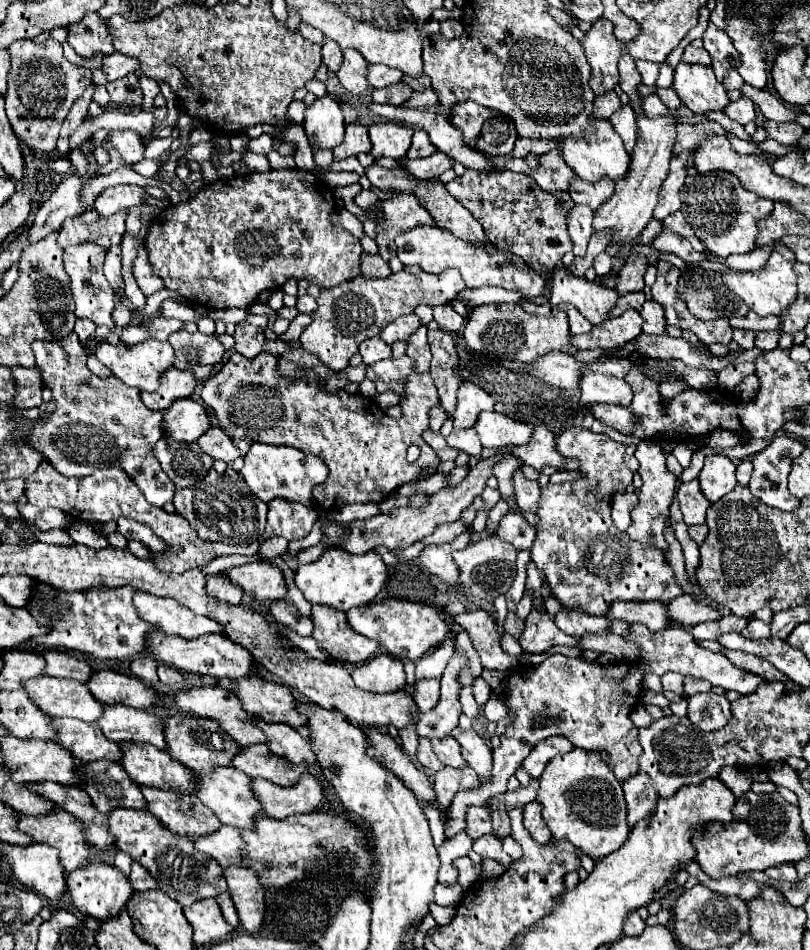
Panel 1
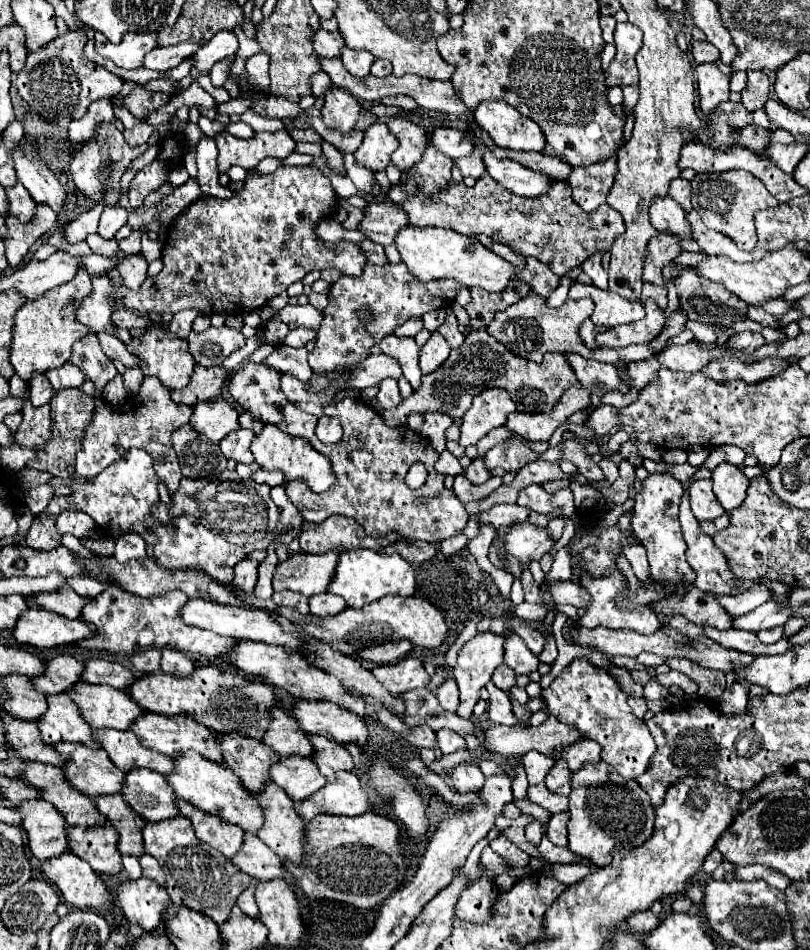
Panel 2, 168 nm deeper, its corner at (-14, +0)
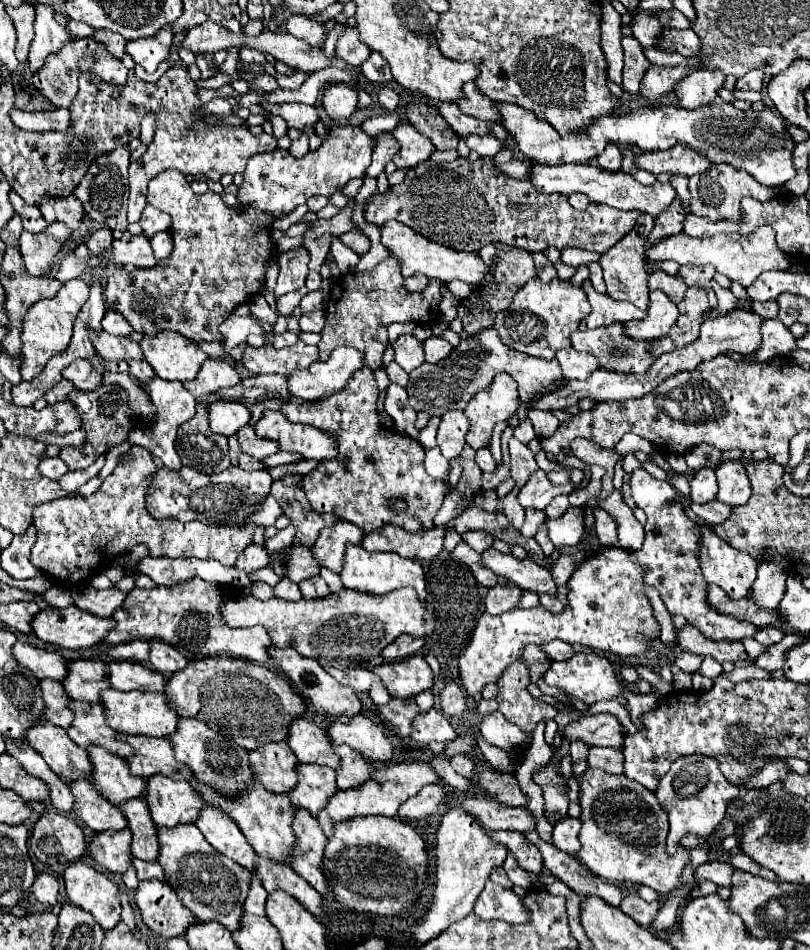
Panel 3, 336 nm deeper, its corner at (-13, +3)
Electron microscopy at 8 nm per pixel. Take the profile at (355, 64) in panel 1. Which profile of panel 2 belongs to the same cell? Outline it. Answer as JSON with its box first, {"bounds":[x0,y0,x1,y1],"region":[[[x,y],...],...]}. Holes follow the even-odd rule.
{"bounds":[342,46,374,78],"region":[[[344,46],[342,50],[342,62],[344,62],[344,68],[358,76],[358,78],[366,78],[370,74],[370,66],[374,62],[374,56],[370,52],[364,52],[364,50],[352,50],[348,46]]]}

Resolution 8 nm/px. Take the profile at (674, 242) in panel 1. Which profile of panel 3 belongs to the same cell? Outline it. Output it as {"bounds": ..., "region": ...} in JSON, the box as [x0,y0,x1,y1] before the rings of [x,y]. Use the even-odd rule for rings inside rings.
{"bounds":[529,163,677,217],"region":[[[533,163],[533,167],[529,169],[529,183],[535,187],[537,193],[561,193],[561,195],[585,193],[593,203],[605,203],[609,207],[623,209],[623,211],[639,209],[653,217],[657,217],[661,211],[665,211],[677,197],[671,183],[655,181],[653,185],[641,185],[639,181],[635,181],[631,175],[627,175],[623,171],[609,173],[609,171],[601,171],[599,167],[589,165],[589,163],[569,163],[569,165],[553,165],[553,167]]]}

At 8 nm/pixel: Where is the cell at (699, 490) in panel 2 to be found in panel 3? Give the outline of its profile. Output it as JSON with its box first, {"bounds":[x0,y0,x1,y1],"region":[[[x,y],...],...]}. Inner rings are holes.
{"bounds":[689,467,717,505],"region":[[[711,467],[695,471],[695,475],[689,481],[689,485],[691,485],[691,501],[693,503],[705,505],[709,501],[715,501],[717,481],[715,481],[715,473],[713,473]]]}

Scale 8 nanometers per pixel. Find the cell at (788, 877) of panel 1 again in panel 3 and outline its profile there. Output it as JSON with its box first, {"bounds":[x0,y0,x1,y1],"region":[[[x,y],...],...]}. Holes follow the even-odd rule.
{"bounds":[695,861,735,887],"region":[[[707,861],[707,863],[703,863],[695,871],[695,877],[697,877],[697,881],[713,881],[719,887],[729,887],[731,877],[733,877],[733,871],[735,871],[735,867],[729,865],[729,863]]]}

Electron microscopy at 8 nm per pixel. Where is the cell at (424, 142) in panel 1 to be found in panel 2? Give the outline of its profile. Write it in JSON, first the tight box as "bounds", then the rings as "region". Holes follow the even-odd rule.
{"bounds":[432,128,474,158],"region":[[[436,128],[432,134],[434,146],[450,158],[464,158],[474,152],[474,142],[464,138],[464,132],[456,128]]]}

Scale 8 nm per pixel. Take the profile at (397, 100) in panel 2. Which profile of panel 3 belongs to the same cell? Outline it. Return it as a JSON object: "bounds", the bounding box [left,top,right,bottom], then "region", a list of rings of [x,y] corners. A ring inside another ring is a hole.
{"bounds":[377,87,399,111],"region":[[[377,87],[377,97],[381,107],[387,111],[395,111],[399,107],[399,95],[389,87]]]}

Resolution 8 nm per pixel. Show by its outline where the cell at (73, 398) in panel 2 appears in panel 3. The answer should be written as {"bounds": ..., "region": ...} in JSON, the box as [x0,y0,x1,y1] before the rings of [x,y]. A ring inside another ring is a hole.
{"bounds":[59,385,133,471],"region":[[[101,385],[93,391],[81,391],[73,389],[67,399],[75,405],[79,417],[81,417],[81,431],[85,431],[85,445],[83,447],[63,447],[59,453],[59,459],[65,461],[69,471],[85,469],[95,463],[99,455],[103,455],[109,447],[119,445],[125,441],[125,435],[129,433],[129,427],[133,427],[133,413],[127,407],[127,393],[119,385]]]}

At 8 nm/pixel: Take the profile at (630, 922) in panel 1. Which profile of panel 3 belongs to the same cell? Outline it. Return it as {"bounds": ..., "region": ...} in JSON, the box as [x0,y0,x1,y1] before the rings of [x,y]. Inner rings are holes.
{"bounds":[621,893,659,927],"region":[[[631,893],[627,897],[623,897],[621,901],[621,911],[625,915],[629,915],[633,921],[637,921],[643,927],[649,927],[653,923],[653,919],[657,917],[659,911],[659,903],[645,903],[637,893]]]}

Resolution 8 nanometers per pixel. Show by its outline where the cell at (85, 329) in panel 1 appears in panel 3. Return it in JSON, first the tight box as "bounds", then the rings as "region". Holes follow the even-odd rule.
{"bounds":[127,359,155,383],"region":[[[129,359],[127,361],[129,363],[129,373],[131,375],[135,375],[139,381],[143,381],[143,383],[147,383],[155,373],[153,373],[153,369],[151,369],[151,365],[145,361],[145,359],[141,359],[141,361],[137,361],[137,359]]]}

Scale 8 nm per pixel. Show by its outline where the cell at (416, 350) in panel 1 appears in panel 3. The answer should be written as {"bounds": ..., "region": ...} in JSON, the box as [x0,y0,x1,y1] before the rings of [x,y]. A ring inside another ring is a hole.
{"bounds":[423,337,453,363],"region":[[[429,337],[423,341],[423,349],[425,349],[425,361],[427,363],[437,363],[441,361],[445,355],[449,355],[449,351],[453,349],[451,343],[447,343],[441,337]]]}

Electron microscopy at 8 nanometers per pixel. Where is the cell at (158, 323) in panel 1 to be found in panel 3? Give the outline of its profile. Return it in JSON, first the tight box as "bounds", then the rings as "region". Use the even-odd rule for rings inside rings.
{"bounds":[101,309,133,335],"region":[[[111,309],[105,313],[101,325],[111,335],[131,335],[133,333],[133,327],[125,321],[125,317],[117,311],[111,311]]]}

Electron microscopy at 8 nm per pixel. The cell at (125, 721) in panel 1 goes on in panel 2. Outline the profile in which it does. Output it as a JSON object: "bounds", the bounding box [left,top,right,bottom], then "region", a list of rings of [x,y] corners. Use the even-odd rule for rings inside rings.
{"bounds":[132,714,222,764],"region":[[[146,714],[140,716],[134,724],[132,724],[132,732],[142,740],[142,746],[158,750],[170,758],[176,758],[178,754],[184,754],[186,750],[194,750],[198,754],[202,754],[202,758],[210,760],[210,762],[218,762],[222,764],[222,750],[218,748],[218,736],[214,730],[198,724],[194,718],[190,716],[162,716],[162,714]]]}

